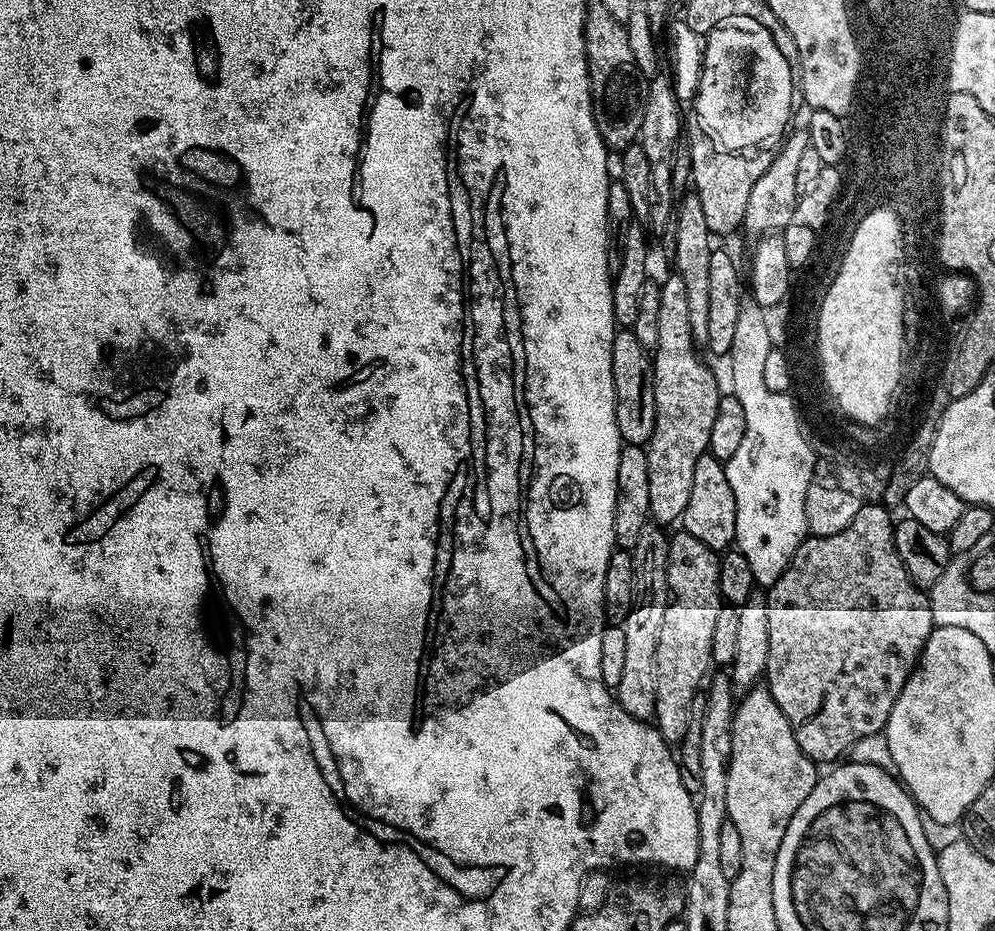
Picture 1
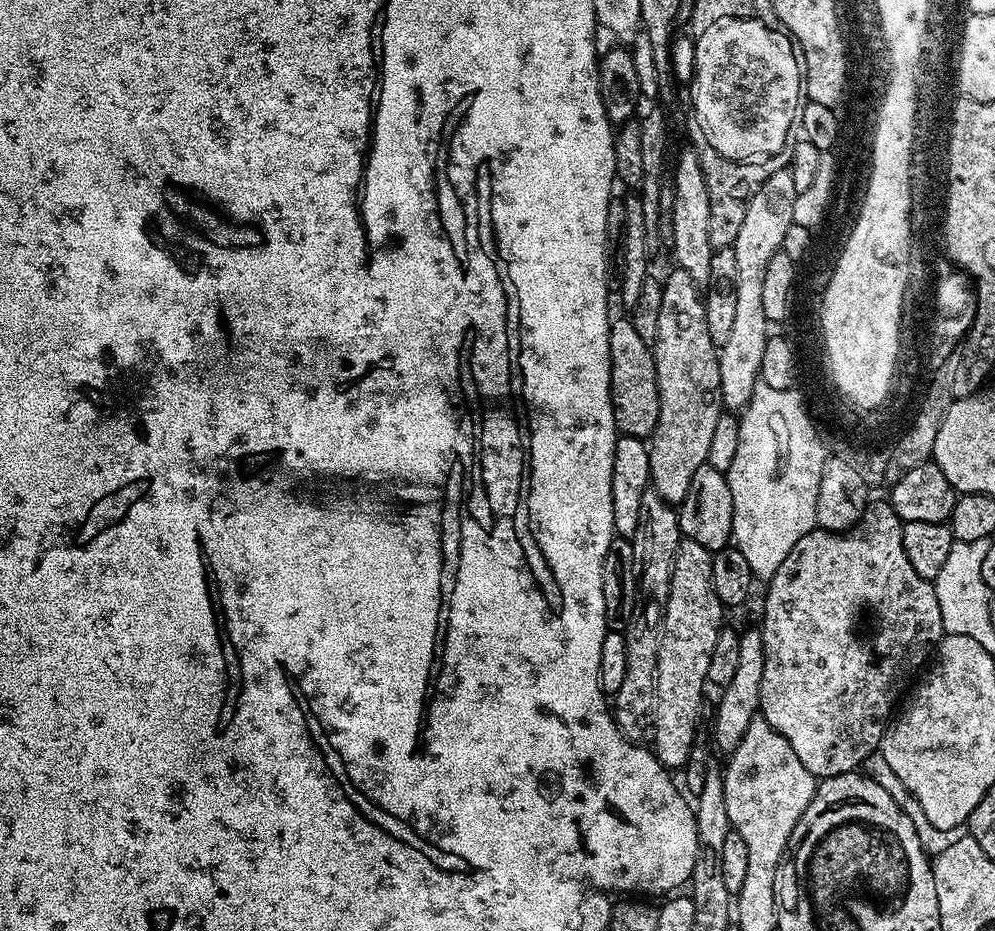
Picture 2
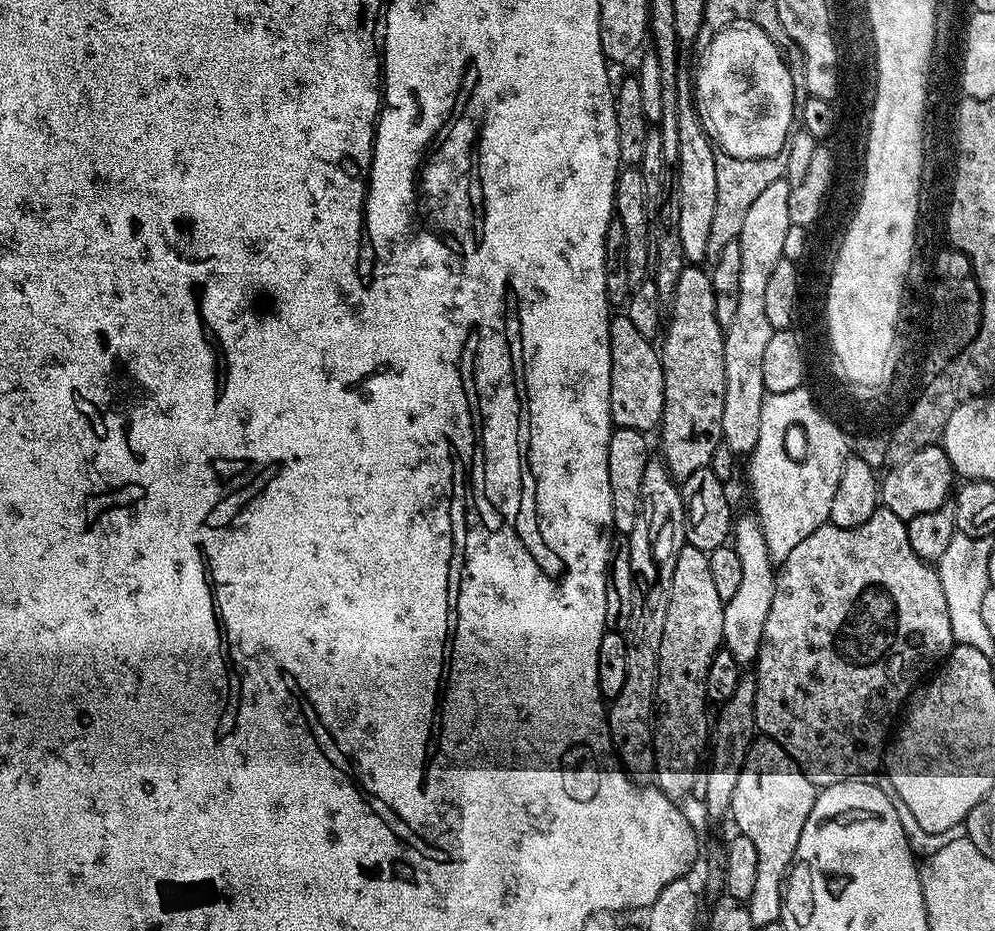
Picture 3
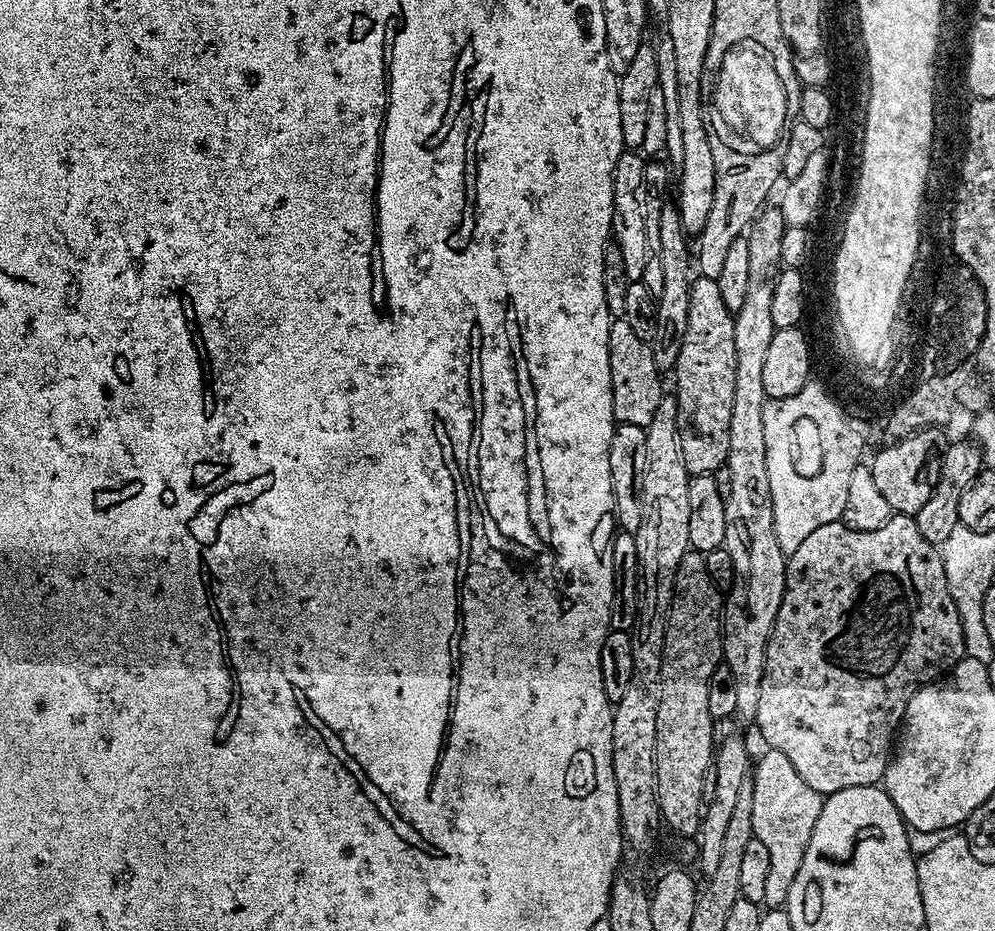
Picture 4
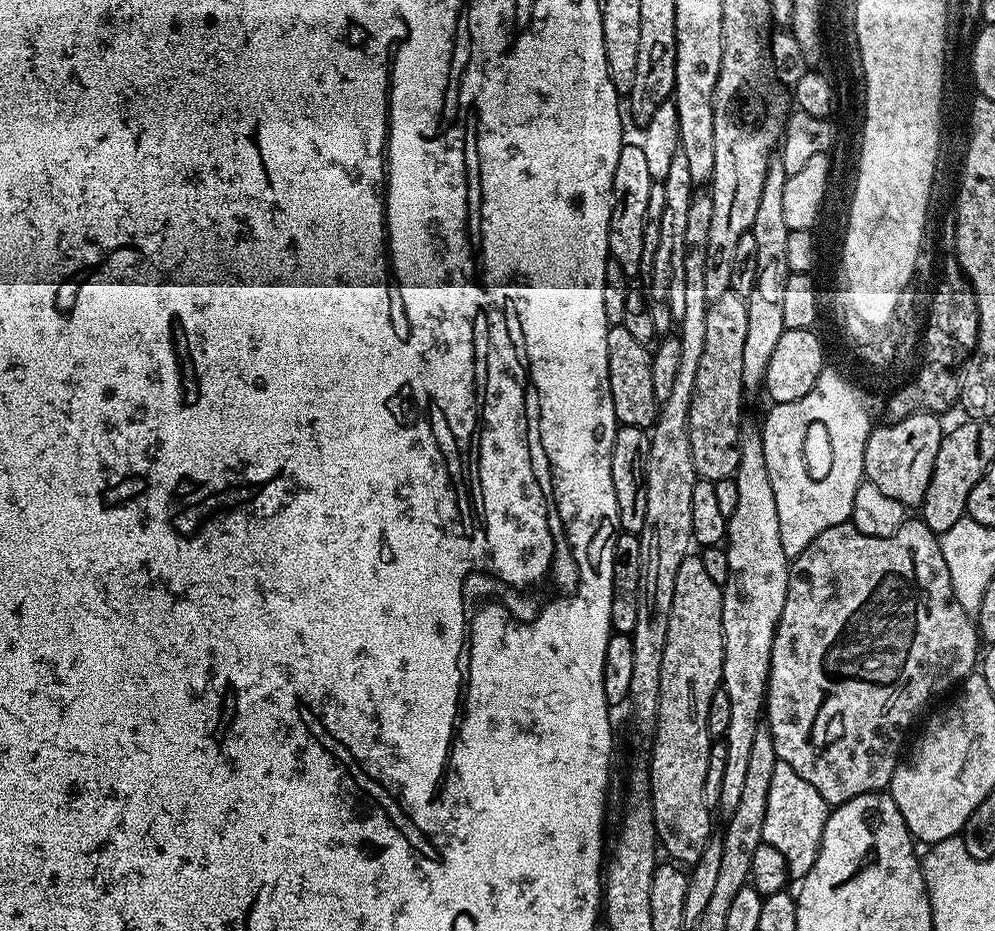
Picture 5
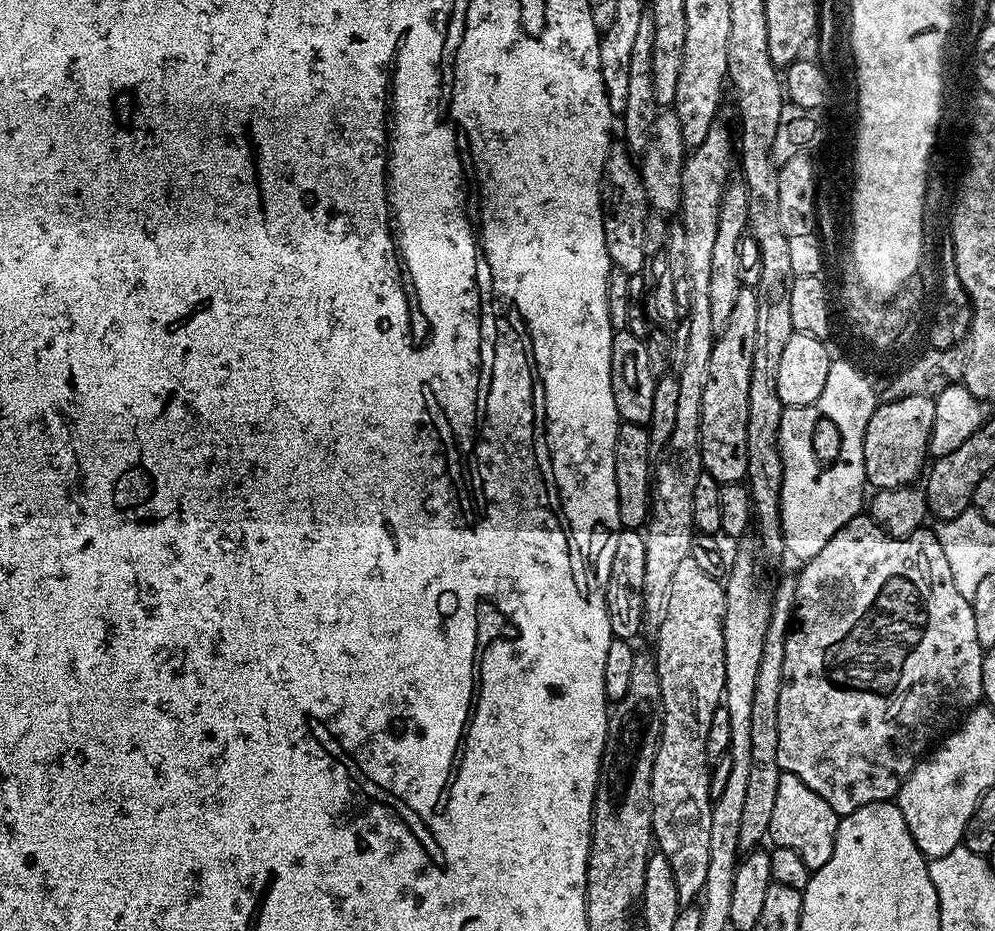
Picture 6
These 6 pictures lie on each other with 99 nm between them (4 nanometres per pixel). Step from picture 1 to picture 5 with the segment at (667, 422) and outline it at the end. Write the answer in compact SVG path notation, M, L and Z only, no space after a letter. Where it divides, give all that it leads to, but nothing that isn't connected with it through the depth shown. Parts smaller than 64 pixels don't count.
M729 290L711 301L706 310L706 346L698 361L698 376L690 398L688 437L694 470L701 480L718 481L735 477L740 457L740 407L746 401L742 382L742 349L746 346L745 297Z

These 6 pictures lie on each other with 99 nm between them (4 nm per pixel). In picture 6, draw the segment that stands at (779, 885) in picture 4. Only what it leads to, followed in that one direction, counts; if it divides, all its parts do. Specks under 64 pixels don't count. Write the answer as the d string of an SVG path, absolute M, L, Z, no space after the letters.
M781 772L778 778L778 795L774 802L774 814L770 818L768 836L777 848L794 850L802 854L802 862L806 862L809 870L826 866L830 862L830 854L834 854L834 838L836 828L840 825L840 817L822 798L822 794L814 794L802 778L789 772Z

